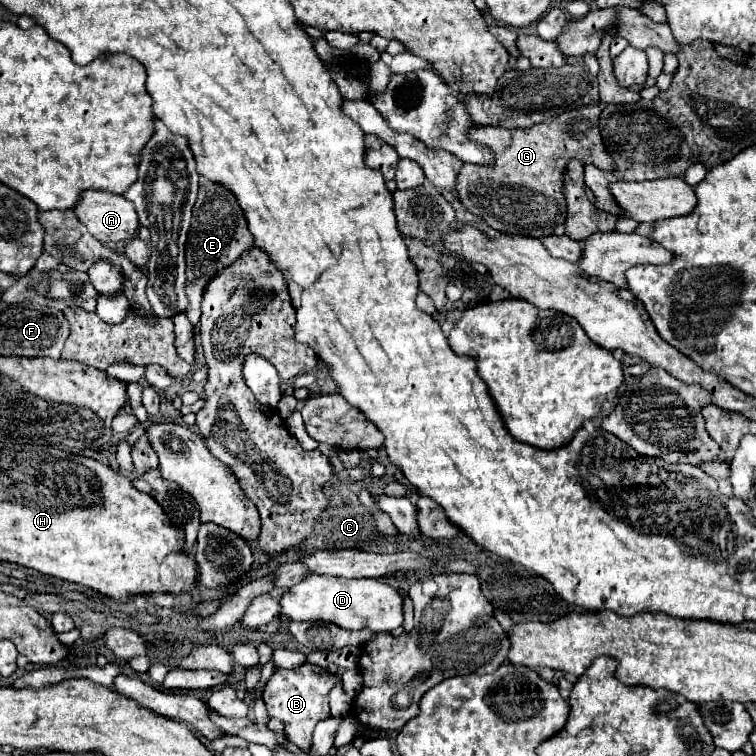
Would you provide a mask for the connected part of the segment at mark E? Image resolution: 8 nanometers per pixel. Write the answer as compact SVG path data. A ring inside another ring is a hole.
M201 176L201 188L199 188L197 202L193 206L193 220L191 220L189 240L187 240L187 298L189 298L189 306L185 308L185 314L189 316L193 326L201 318L201 298L205 294L205 286L209 284L209 278L215 278L215 274L219 270L231 266L235 260L241 258L243 252L247 252L251 248L253 248L253 236L247 228L241 208L237 206L237 198L227 188Z

